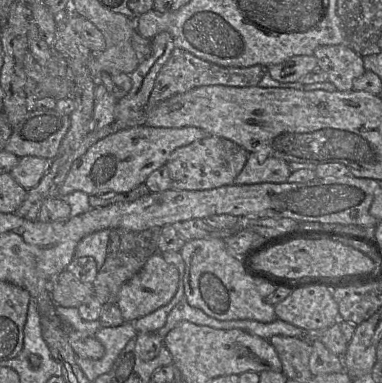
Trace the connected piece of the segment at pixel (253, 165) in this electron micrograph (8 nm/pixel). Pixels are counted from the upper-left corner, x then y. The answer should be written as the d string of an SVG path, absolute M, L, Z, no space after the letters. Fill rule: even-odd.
M249 153L242 171L235 178L235 184L282 183L291 174L288 163L280 158Z

